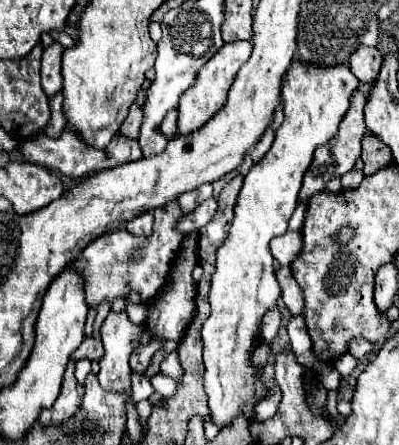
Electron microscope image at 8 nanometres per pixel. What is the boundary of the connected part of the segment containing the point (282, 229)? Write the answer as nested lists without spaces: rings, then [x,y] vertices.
[[[294,59],[282,87],[286,117],[276,131],[270,151],[252,165],[244,177],[228,237],[216,251],[216,273],[212,275],[212,289],[208,295],[212,313],[202,325],[206,365],[204,391],[212,411],[210,419],[222,427],[232,423],[240,413],[246,413],[252,421],[254,405],[264,397],[266,385],[252,367],[252,351],[254,339],[260,337],[264,313],[274,307],[280,297],[268,243],[272,237],[286,233],[288,219],[298,205],[302,177],[314,159],[314,151],[334,139],[358,83],[360,81],[350,73],[348,65],[322,67]]]

